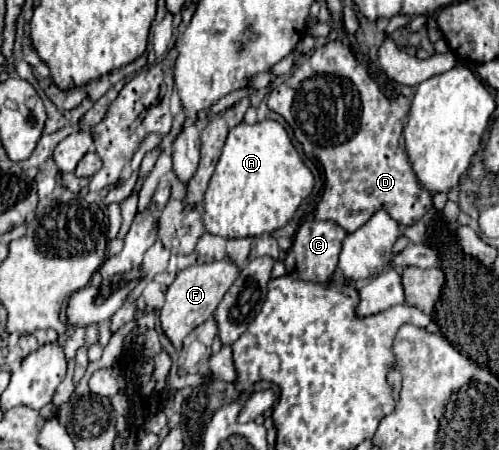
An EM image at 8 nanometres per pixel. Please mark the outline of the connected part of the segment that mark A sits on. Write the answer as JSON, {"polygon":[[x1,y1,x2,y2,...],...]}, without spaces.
{"polygon":[[275,120,237,124,205,192,205,230,223,238,261,236,283,228,313,190,313,174,299,158,287,130]]}

